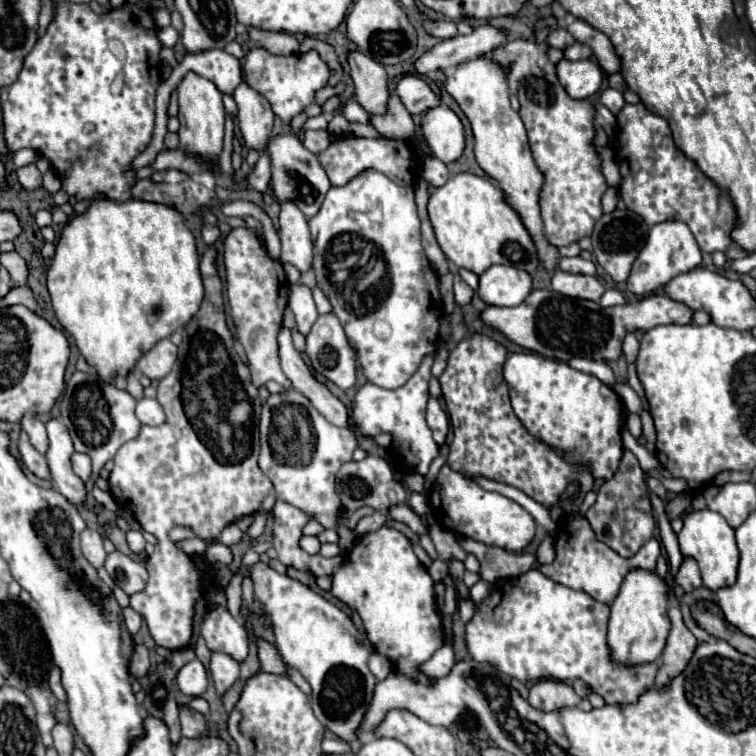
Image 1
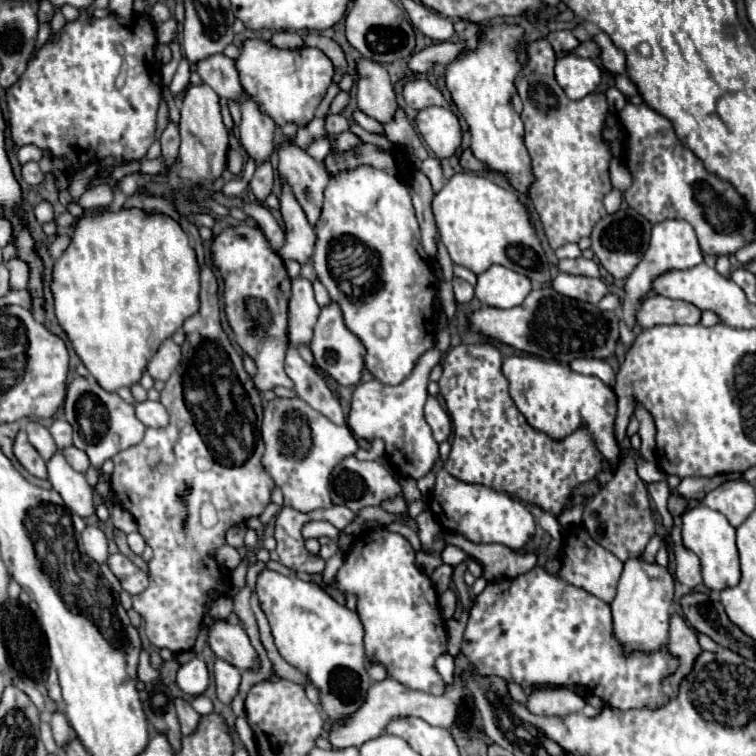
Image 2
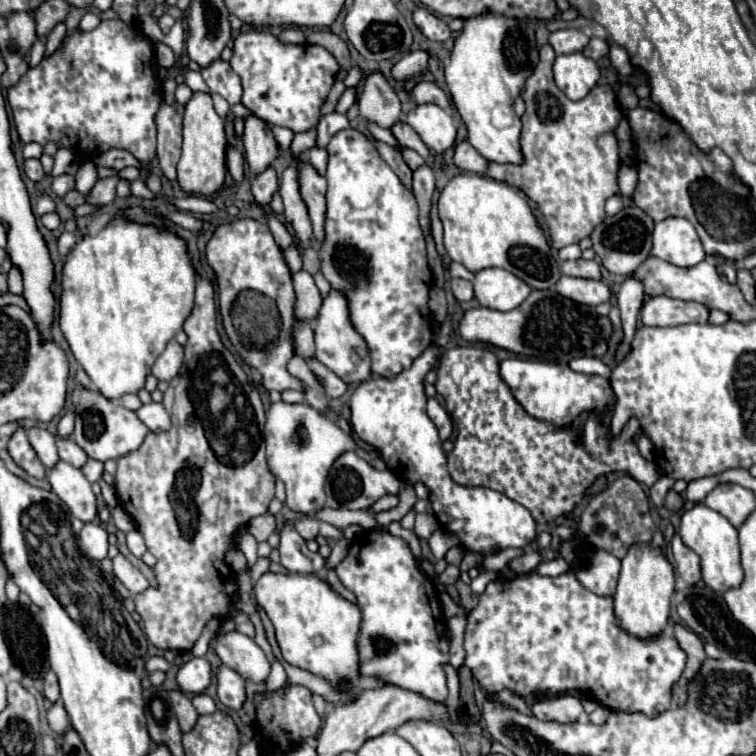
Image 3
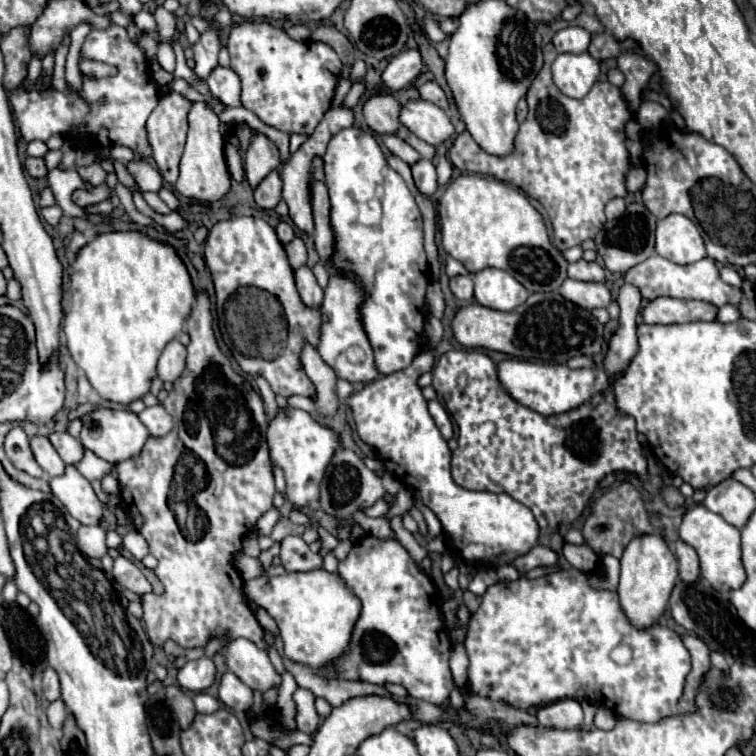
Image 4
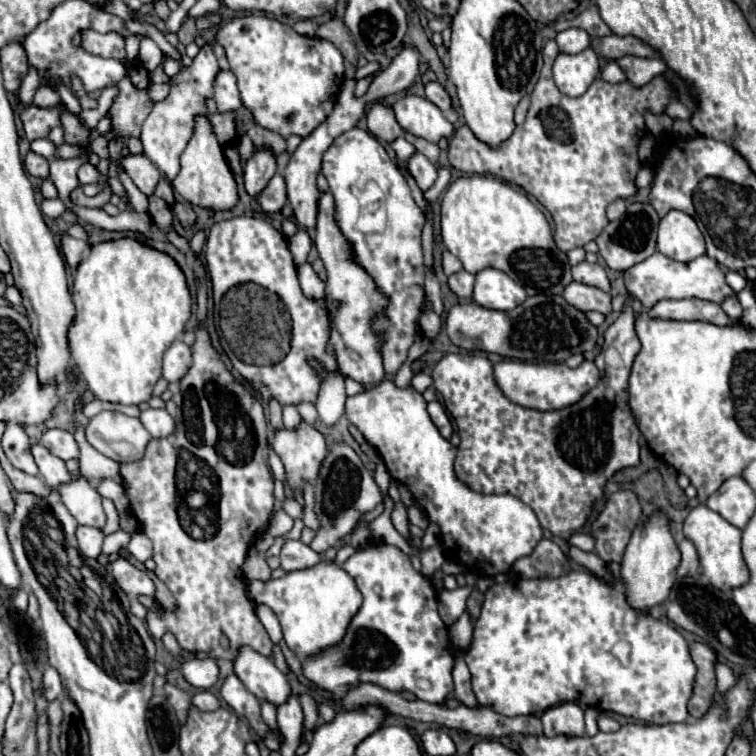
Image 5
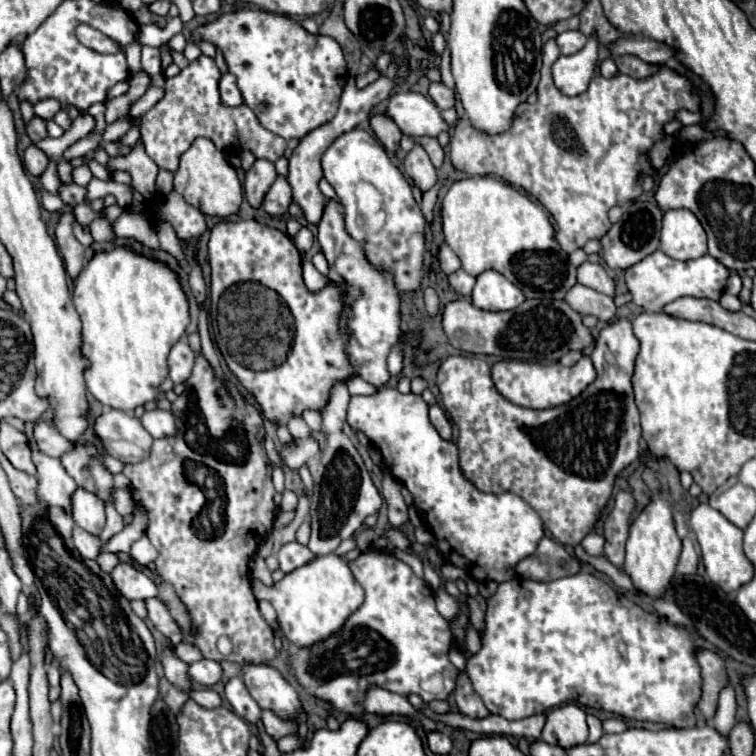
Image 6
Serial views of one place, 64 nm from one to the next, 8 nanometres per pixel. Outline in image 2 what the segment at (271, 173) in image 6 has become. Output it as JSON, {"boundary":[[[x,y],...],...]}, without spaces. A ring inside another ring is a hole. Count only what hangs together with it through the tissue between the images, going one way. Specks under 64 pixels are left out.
{"boundary":[[[242,94],[242,98],[240,98],[240,108],[242,108],[240,142],[242,142],[244,150],[248,152],[248,156],[256,164],[262,164],[274,152],[276,124],[270,116],[262,114],[258,110],[258,106],[246,94]]]}

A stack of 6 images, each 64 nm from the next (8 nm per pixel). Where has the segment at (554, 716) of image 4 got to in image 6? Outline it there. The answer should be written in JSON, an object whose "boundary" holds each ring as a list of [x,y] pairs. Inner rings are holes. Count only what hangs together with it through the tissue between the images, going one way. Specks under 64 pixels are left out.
{"boundary":[[[564,704],[548,712],[542,740],[562,748],[574,748],[588,740],[586,712],[576,704]]]}

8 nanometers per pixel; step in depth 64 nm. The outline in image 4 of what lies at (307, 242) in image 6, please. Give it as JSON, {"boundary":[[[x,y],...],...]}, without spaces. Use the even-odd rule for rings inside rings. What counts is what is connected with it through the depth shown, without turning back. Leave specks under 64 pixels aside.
{"boundary":[[[294,238],[292,242],[286,244],[286,254],[288,254],[288,260],[290,260],[290,266],[294,270],[298,270],[300,266],[306,264],[306,244],[302,238]]]}

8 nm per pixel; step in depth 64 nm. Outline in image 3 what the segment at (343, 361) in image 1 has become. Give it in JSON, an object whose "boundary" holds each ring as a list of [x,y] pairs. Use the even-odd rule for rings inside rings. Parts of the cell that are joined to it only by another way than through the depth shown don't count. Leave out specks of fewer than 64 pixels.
{"boundary":[[[330,290],[324,298],[324,304],[320,308],[320,314],[314,322],[316,332],[316,358],[330,368],[336,376],[340,376],[346,384],[360,384],[370,378],[370,352],[366,346],[366,340],[356,332],[356,328],[350,322],[348,316],[348,300],[342,292]]]}

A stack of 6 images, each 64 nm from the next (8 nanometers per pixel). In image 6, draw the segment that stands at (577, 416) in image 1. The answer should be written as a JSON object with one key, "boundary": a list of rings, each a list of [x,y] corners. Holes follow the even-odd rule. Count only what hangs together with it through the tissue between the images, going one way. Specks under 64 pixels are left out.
{"boundary":[[[582,356],[574,366],[562,366],[560,362],[554,364],[536,364],[536,362],[522,362],[522,360],[500,360],[492,366],[492,380],[496,390],[510,402],[524,406],[524,408],[554,408],[560,404],[570,402],[576,398],[588,384],[596,380],[596,370],[592,366],[590,356]]]}

